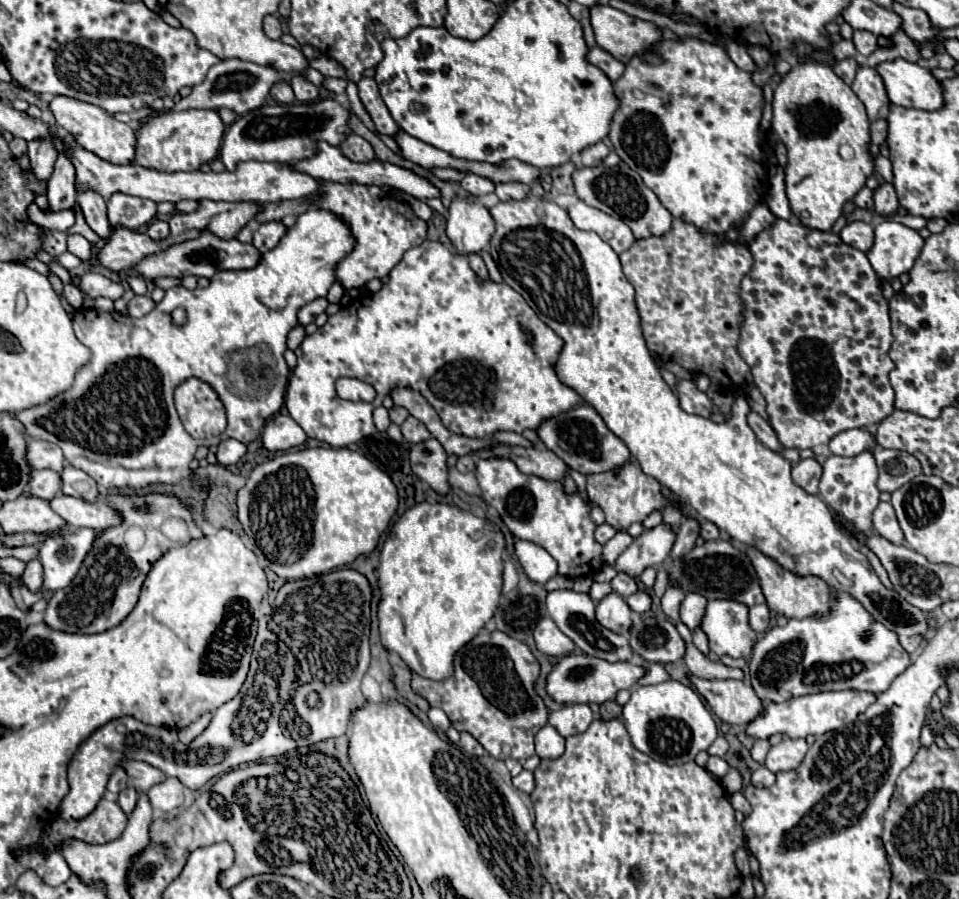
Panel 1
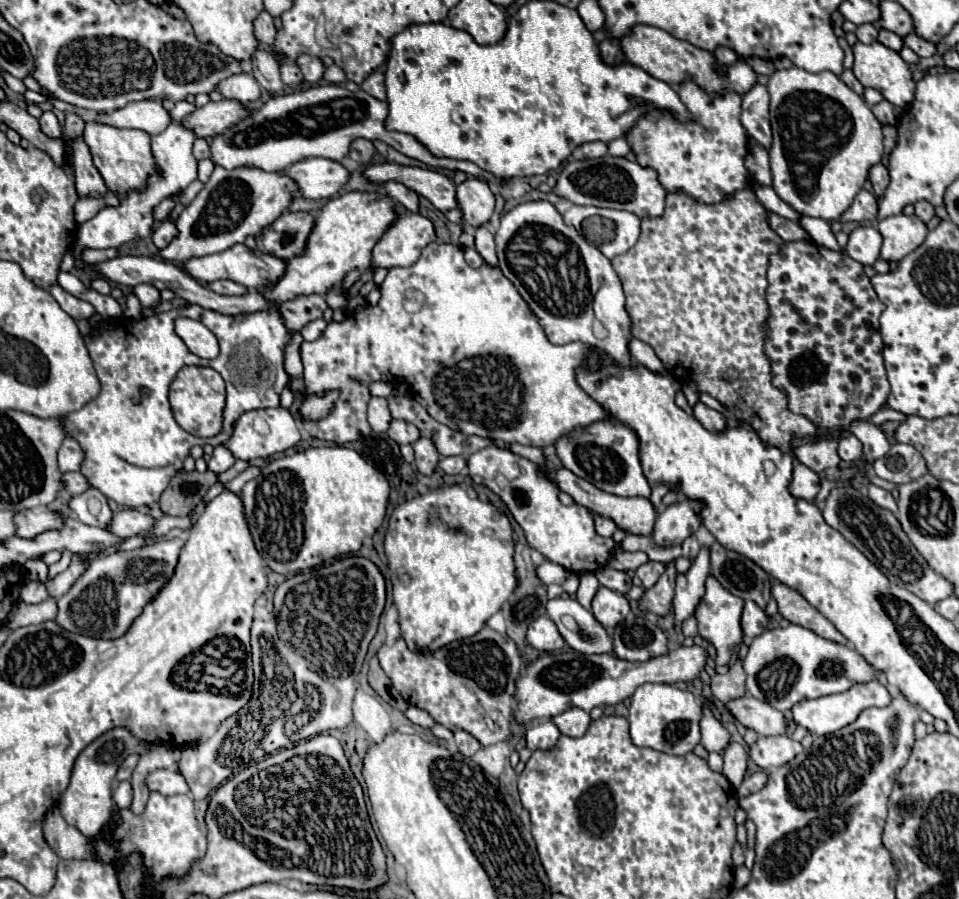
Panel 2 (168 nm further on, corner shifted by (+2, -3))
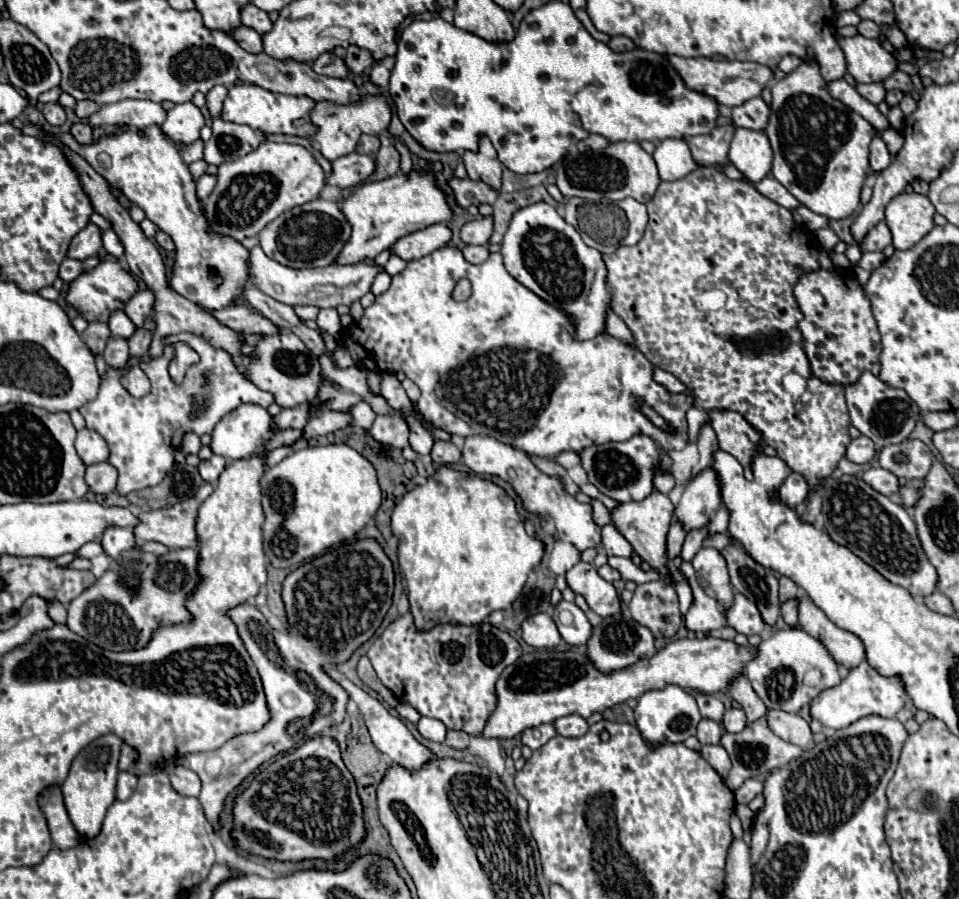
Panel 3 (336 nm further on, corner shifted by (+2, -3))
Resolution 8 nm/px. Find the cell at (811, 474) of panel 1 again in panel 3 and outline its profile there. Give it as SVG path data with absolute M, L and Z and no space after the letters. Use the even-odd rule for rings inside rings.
M792 472L792 474L780 484L780 488L778 488L772 496L774 496L778 502L794 508L794 506L798 506L798 504L802 504L802 502L806 500L806 496L808 496L808 484L806 484L806 480L802 480L802 476L798 476L796 472Z

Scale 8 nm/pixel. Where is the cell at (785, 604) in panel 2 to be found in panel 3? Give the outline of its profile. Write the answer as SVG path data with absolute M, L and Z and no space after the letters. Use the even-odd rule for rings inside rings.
M802 598L798 610L800 610L800 628L818 642L822 642L830 652L830 656L840 666L852 670L866 660L862 640L856 634L842 630L834 622L830 622L826 614L810 598Z

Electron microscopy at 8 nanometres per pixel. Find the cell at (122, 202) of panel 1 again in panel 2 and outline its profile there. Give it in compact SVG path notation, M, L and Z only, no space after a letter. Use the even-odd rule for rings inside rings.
M180 100L172 108L172 124L158 136L152 136L152 156L156 162L156 174L150 174L146 178L146 186L142 190L128 190L124 196L118 196L120 204L118 208L106 206L102 208L92 220L80 224L78 234L76 234L76 248L74 254L80 252L80 248L118 248L126 242L146 238L152 232L154 226L154 208L168 198L170 194L184 190L190 182L198 178L196 170L196 158L192 156L192 144L194 144L194 134L186 132L186 128L180 126L184 116L194 112L194 104Z

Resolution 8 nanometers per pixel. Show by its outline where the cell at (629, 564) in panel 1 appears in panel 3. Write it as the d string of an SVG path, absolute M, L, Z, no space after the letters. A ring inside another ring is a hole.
M712 466L704 468L686 486L680 504L676 506L676 518L682 520L686 530L702 528L708 524L714 510L722 504L720 480Z

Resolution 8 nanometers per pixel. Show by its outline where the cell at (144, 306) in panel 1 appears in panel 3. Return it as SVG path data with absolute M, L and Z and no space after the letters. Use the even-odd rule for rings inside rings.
M236 306L236 308L222 308L218 312L210 312L214 318L222 320L228 328L234 328L236 332L246 332L246 334L278 334L280 328L268 320L266 316L246 308L246 306Z

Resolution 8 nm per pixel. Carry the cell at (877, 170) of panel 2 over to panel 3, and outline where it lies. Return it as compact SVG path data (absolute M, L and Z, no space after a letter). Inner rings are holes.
M876 134L870 142L870 168L876 172L882 172L884 168L888 168L890 160L892 158L890 158L890 152L888 152L882 136Z

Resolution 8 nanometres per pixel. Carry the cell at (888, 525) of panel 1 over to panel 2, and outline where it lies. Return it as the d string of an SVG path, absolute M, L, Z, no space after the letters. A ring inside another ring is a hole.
M870 484L870 488L868 488L868 496L870 496L870 500L872 500L876 506L886 508L886 510L890 510L892 514L896 514L896 510L898 510L898 508L896 508L896 500L892 498L890 492L886 492L886 490L882 490L882 488Z

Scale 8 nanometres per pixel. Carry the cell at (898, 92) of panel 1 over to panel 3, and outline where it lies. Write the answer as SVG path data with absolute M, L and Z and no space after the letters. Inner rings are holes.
M856 34L852 38L838 38L838 44L846 56L848 72L856 82L884 82L898 66L896 58L886 52L878 40Z

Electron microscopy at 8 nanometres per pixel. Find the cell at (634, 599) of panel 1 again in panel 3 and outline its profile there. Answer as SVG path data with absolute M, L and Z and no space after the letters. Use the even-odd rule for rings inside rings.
M674 520L672 526L670 526L670 532L668 532L668 558L670 560L680 554L680 548L682 548L684 538L686 538L684 526L678 520Z

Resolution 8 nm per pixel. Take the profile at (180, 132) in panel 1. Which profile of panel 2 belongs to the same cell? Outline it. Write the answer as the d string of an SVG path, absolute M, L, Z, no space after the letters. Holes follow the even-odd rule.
M234 100L208 102L206 106L196 108L192 114L188 114L182 120L182 126L186 130L192 130L196 138L214 138L248 114L250 112L242 104L234 104Z

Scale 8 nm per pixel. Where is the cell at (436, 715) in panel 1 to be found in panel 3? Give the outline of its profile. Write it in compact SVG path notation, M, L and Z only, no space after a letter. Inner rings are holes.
M398 702L396 712L398 712L404 720L408 720L408 722L412 722L412 724L416 724L416 722L420 720L420 714L418 714L410 704L406 704L406 702Z

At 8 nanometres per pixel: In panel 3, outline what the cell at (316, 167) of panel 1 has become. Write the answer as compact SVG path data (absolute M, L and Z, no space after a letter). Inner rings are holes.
M452 178L450 180L450 188L454 192L454 198L460 206L468 208L468 206L480 206L480 204L494 204L494 200L498 198L498 190L490 188L486 182L482 180L458 180Z

